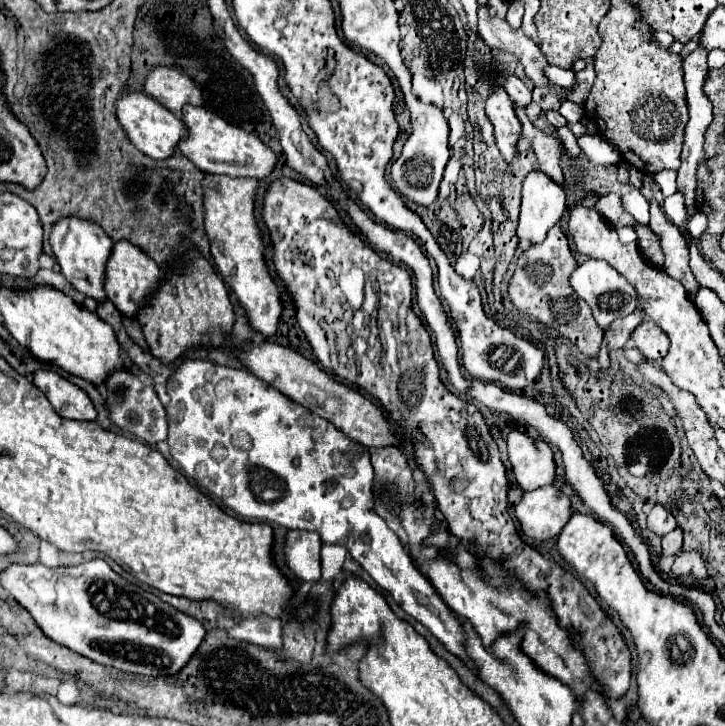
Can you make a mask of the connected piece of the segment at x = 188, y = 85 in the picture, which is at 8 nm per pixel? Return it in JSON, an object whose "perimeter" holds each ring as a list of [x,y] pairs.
{"perimeter":[[[158,66],[148,74],[144,92],[174,114],[180,114],[186,104],[192,106],[204,104],[200,88],[188,76],[164,66]]]}

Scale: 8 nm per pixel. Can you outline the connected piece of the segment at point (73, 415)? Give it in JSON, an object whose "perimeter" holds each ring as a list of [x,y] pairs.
{"perimeter":[[[38,370],[34,372],[34,386],[44,392],[44,396],[62,418],[78,422],[96,420],[96,408],[90,398],[62,376],[50,370]]]}

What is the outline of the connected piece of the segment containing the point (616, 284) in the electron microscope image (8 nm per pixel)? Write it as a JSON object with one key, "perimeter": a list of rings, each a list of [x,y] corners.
{"perimeter":[[[590,258],[590,260],[582,262],[582,264],[574,270],[570,282],[572,282],[574,292],[576,292],[582,300],[586,300],[586,302],[590,304],[596,322],[598,322],[600,326],[604,326],[604,328],[608,328],[616,318],[632,314],[632,312],[636,310],[636,306],[638,306],[638,294],[636,294],[634,286],[632,286],[622,274],[618,274],[608,262],[604,262],[604,260],[592,260],[592,258]]]}

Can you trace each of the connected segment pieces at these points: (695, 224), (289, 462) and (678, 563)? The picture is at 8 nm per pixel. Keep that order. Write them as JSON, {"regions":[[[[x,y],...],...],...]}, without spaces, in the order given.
{"regions":[[[[698,211],[688,223],[688,231],[691,236],[698,239],[707,227],[707,217],[704,213]]],[[[186,360],[168,382],[168,446],[174,460],[198,486],[210,490],[228,508],[244,518],[274,522],[286,528],[318,532],[326,544],[342,544],[370,578],[392,594],[396,604],[414,620],[424,624],[448,652],[460,658],[474,674],[476,664],[466,654],[466,634],[460,620],[442,602],[432,584],[418,574],[400,538],[374,514],[372,478],[368,448],[346,438],[336,426],[318,414],[296,404],[274,386],[262,382],[246,370],[232,370],[206,360]]],[[[690,550],[690,552],[678,552],[672,564],[672,572],[676,576],[692,576],[696,580],[706,578],[706,566],[704,566],[704,558],[698,550]]]]}

